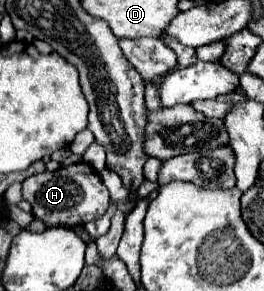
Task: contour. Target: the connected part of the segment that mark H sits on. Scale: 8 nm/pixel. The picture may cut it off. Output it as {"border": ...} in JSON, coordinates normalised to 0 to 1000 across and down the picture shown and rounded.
{"border":[[[318,553],[227,574],[205,595],[167,588],[106,608],[83,629],[83,677],[121,704],[121,732],[174,780],[258,780],[258,787],[295,787],[341,759],[379,753],[402,732],[417,684],[409,649],[394,643],[371,588]]]}

